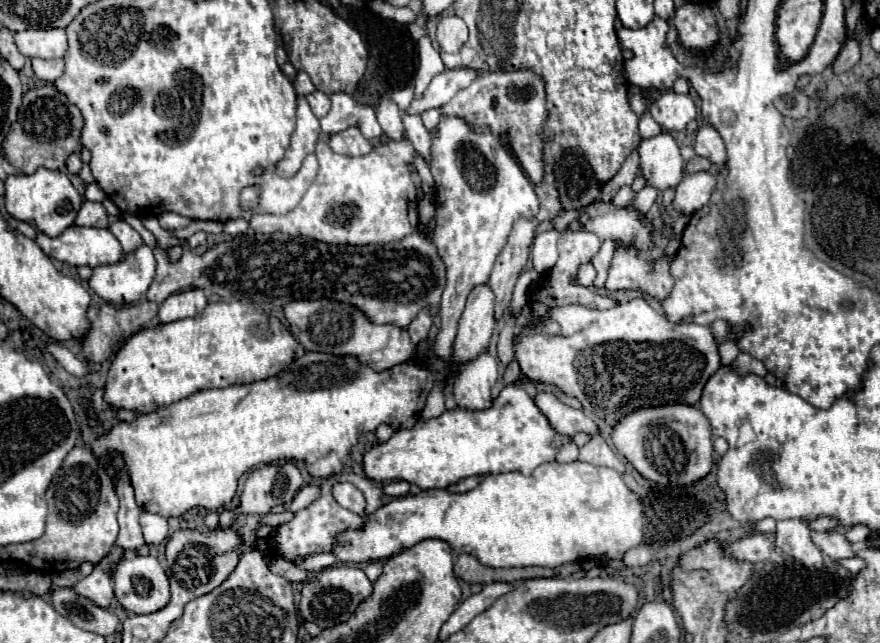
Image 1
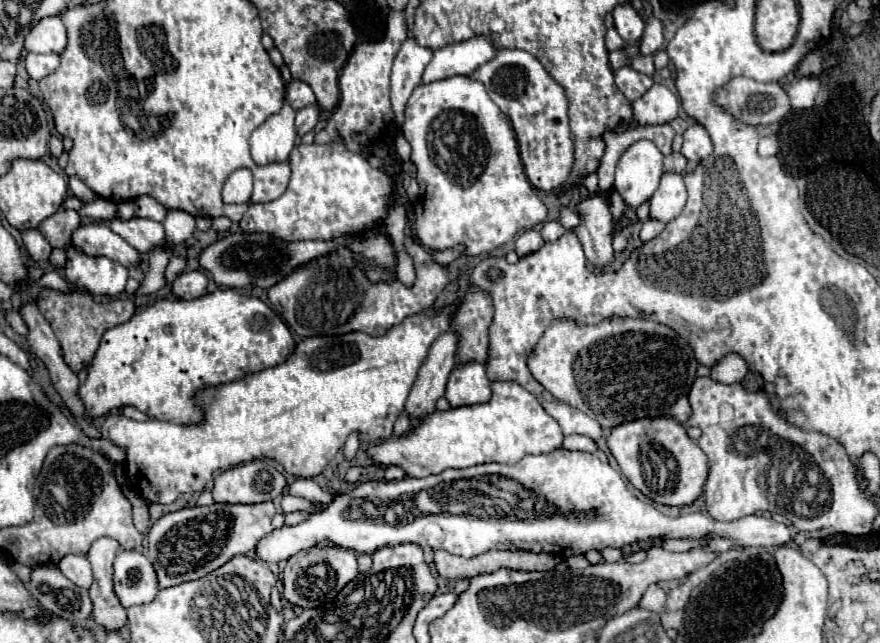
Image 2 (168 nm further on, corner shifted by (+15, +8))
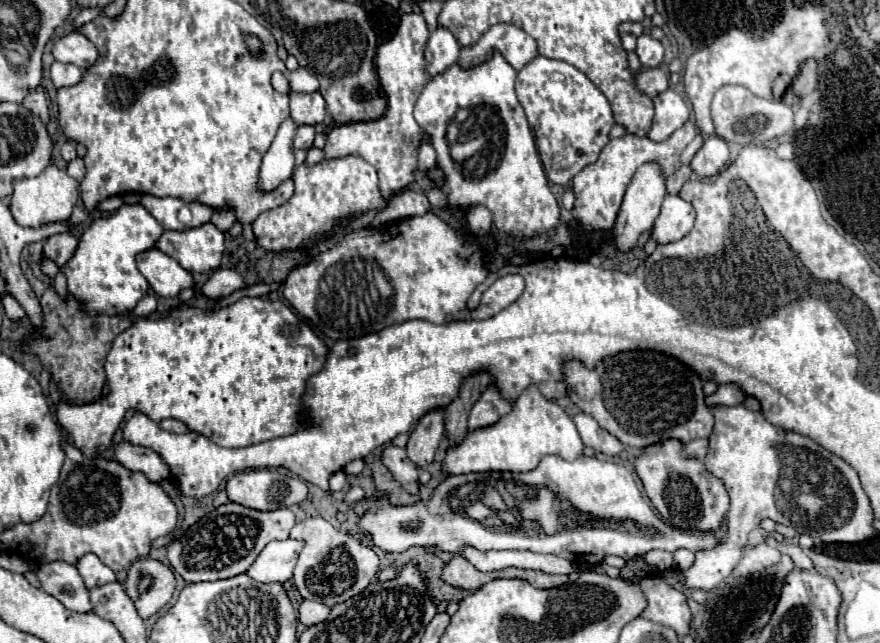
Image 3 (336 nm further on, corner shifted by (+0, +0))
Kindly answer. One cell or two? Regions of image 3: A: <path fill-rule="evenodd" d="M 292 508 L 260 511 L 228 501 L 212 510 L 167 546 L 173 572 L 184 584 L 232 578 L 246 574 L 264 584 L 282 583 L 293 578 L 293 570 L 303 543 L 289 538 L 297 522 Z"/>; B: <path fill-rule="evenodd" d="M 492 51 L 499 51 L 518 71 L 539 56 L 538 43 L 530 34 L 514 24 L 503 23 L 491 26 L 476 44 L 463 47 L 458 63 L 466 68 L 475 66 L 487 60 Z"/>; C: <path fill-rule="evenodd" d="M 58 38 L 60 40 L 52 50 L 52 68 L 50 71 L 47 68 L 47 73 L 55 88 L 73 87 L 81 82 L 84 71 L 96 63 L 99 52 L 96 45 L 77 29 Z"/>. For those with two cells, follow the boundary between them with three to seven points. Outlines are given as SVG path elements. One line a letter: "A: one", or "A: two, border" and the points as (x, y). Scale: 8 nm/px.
A: two, border (288, 538), (269, 542), (253, 560), (245, 573)
B: one
C: two, border (52, 60), (73, 63), (84, 70)

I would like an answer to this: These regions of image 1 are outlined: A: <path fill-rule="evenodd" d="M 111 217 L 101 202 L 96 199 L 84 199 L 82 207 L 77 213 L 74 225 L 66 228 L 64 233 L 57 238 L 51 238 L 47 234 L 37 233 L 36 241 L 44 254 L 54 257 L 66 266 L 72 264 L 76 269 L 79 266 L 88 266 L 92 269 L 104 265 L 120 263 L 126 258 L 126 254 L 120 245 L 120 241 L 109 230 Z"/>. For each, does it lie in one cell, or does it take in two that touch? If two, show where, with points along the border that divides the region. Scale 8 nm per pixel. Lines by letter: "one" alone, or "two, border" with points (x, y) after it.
A: two, border (72, 225), (90, 226), (108, 229)

